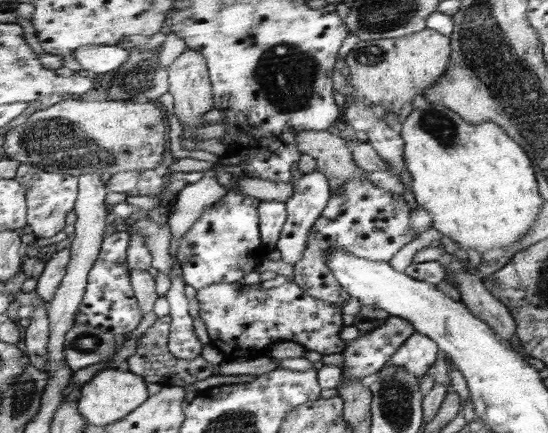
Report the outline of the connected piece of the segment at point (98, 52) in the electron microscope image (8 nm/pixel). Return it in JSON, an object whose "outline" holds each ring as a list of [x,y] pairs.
{"outline":[[[86,46],[81,47],[81,51],[73,52],[73,57],[79,62],[83,71],[91,73],[109,73],[117,71],[123,63],[128,62],[131,51],[118,46]]]}

